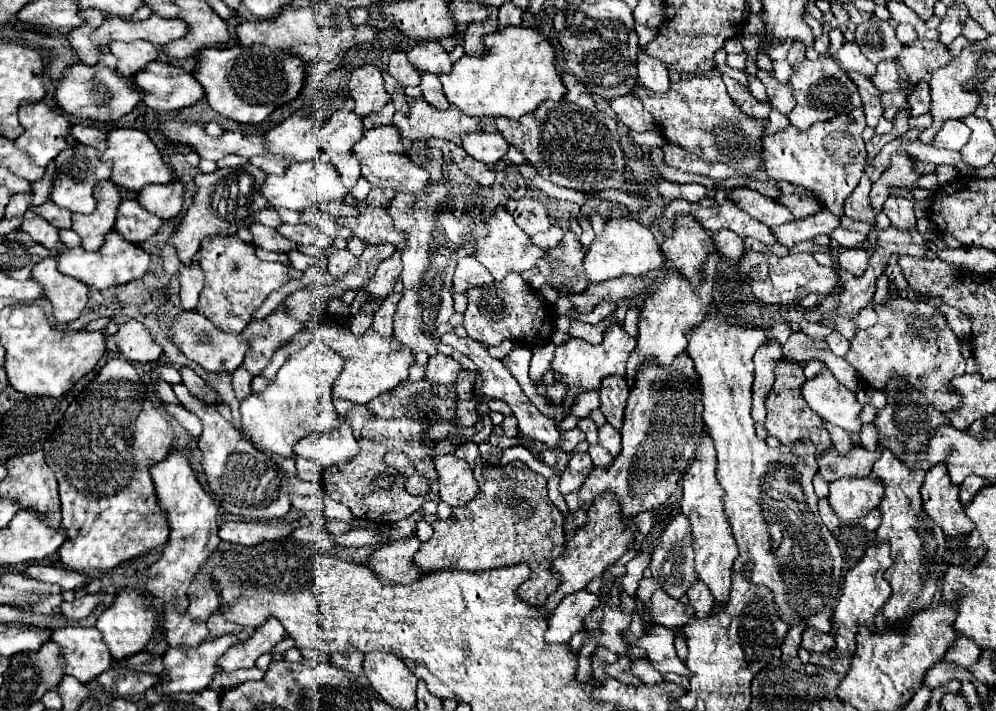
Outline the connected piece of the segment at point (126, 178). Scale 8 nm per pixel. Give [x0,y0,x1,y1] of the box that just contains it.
[102,128,172,192]

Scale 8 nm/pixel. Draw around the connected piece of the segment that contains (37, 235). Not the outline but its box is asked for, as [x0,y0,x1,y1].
[22,210,64,252]

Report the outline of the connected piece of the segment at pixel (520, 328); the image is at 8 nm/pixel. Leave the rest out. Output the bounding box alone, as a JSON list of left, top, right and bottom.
[464,272,554,346]

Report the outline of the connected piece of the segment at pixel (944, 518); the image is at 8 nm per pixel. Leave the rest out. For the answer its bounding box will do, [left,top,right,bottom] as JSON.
[922,462,974,536]

